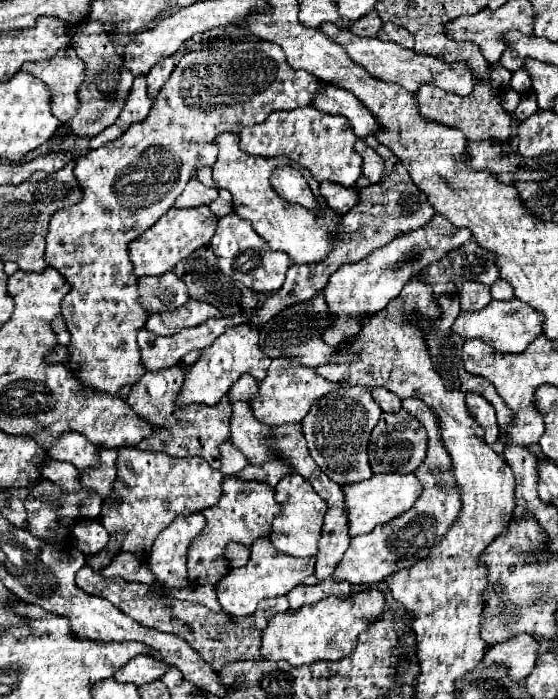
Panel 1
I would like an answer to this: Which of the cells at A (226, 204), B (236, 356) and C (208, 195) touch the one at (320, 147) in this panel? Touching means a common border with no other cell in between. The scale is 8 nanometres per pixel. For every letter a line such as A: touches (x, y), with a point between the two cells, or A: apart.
A: apart
B: apart
C: apart

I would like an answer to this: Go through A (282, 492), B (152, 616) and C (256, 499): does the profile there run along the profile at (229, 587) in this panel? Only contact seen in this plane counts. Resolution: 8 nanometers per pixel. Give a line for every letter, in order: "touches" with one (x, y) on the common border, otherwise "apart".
A: touches (276, 548)
B: touches (255, 608)
C: touches (224, 576)

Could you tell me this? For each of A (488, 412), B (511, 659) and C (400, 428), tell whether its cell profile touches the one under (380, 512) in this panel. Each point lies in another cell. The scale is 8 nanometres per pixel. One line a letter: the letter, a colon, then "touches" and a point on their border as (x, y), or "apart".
A: apart
B: apart
C: touches (395, 471)

